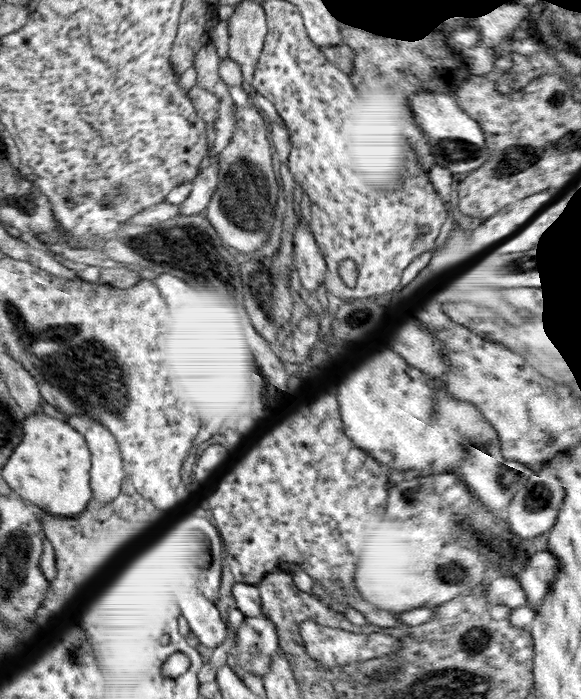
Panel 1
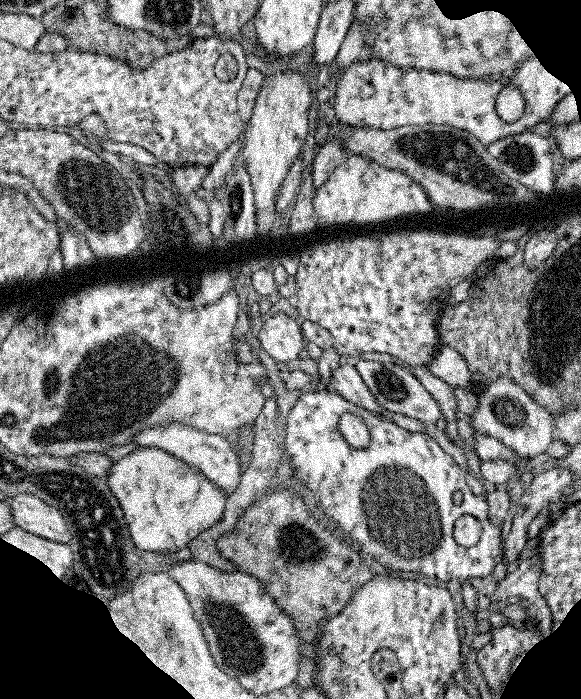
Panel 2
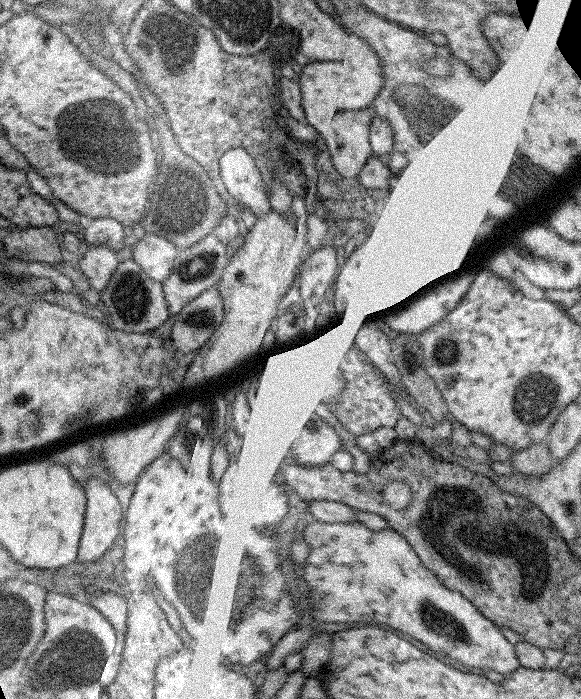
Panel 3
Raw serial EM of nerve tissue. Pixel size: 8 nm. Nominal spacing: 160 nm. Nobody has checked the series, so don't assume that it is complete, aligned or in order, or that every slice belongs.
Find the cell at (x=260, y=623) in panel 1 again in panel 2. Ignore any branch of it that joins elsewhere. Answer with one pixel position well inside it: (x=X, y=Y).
(x=516, y=420)

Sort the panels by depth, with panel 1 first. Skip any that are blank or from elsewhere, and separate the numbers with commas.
1, 2, 3

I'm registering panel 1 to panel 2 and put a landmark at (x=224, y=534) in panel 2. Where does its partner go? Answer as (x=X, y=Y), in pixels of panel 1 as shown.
(x=65, y=543)

